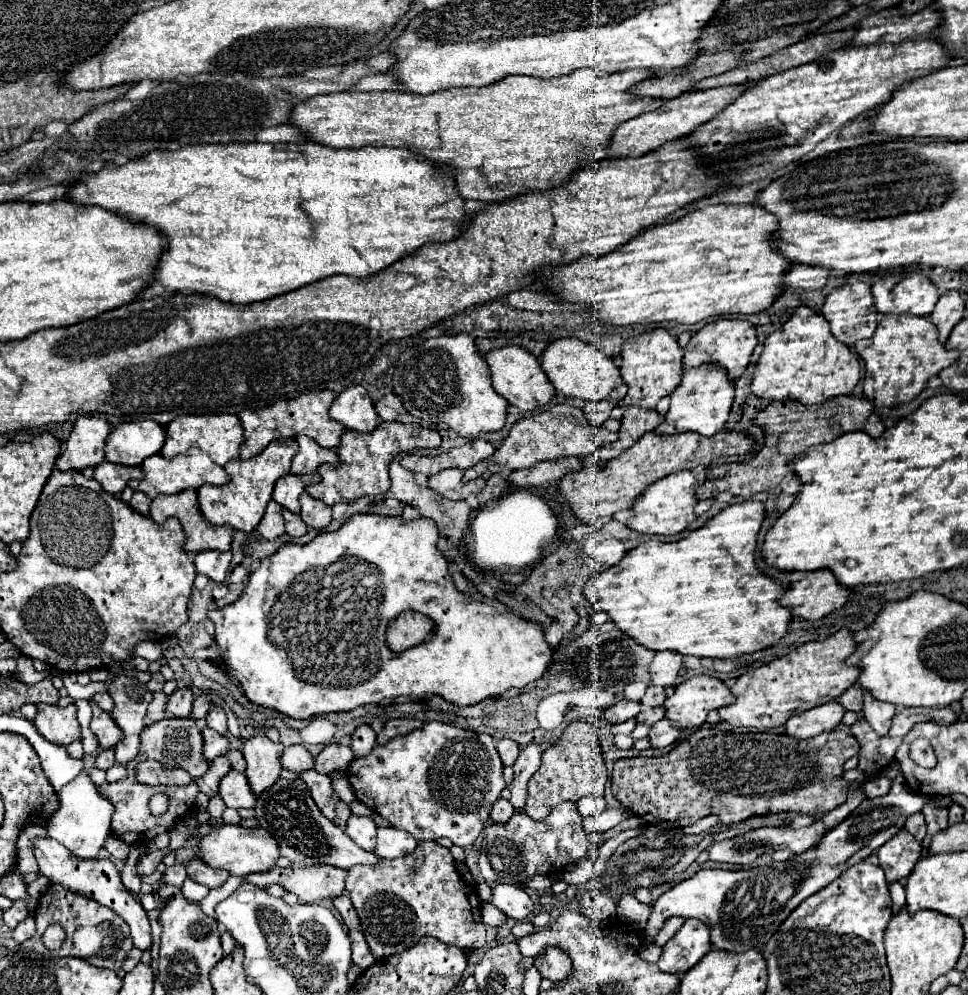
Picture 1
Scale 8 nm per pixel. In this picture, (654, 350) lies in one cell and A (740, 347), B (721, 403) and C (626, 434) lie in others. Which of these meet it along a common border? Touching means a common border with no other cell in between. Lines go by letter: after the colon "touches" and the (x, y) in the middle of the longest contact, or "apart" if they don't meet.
A: touches (682, 360)
B: touches (678, 383)
C: touches (640, 407)

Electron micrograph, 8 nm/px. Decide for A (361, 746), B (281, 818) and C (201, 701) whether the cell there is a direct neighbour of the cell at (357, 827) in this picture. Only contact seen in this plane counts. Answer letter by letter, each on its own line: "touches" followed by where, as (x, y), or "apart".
A: apart
B: touches (355, 842)
C: apart

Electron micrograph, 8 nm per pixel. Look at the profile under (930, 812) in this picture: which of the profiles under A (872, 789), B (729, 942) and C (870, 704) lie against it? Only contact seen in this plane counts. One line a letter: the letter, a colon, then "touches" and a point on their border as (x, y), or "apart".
A: apart
B: touches (924, 804)
C: apart

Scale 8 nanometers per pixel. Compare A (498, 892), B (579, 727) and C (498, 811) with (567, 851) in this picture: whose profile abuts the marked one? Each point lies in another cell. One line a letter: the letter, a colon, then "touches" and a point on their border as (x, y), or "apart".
A: touches (516, 884)
B: touches (549, 812)
C: touches (507, 820)

